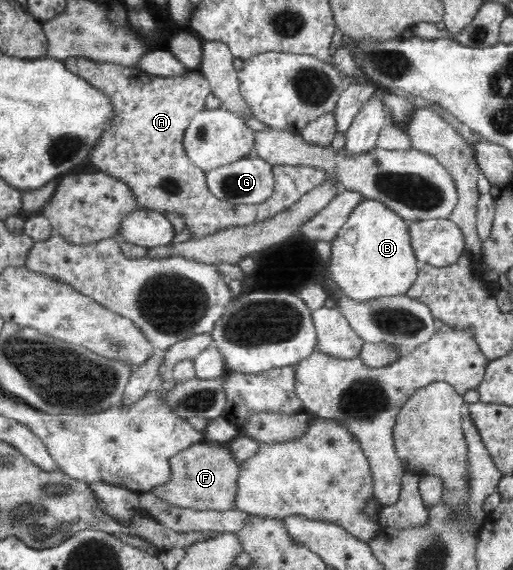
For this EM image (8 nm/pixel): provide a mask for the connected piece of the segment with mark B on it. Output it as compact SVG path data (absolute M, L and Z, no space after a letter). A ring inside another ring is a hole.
M364 199L330 241L330 263L324 276L348 299L364 303L380 296L406 295L419 273L407 221L378 200Z

